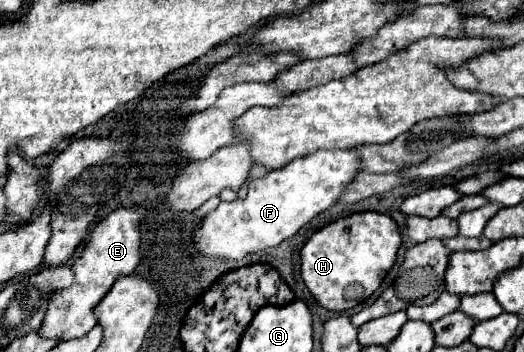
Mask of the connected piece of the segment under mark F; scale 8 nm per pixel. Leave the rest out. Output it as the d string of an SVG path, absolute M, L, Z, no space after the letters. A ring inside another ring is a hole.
M347 148L347 150L319 150L313 152L305 158L297 158L289 162L287 166L279 170L267 172L263 178L255 178L247 186L245 200L235 198L233 202L221 202L217 210L209 212L201 224L201 228L195 234L197 250L207 254L207 256L219 256L219 258L229 258L229 260L239 260L245 254L251 252L261 252L265 248L273 248L281 244L283 240L291 238L297 234L307 222L311 222L317 214L323 210L331 208L347 190L351 180L361 172L361 156L357 154L357 148Z

